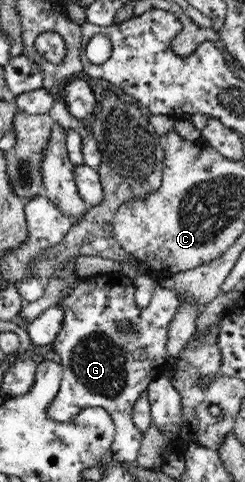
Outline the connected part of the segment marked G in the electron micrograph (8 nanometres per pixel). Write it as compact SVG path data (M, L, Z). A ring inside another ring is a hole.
M118 272L97 274L82 279L70 289L71 293L58 307L64 308L63 327L54 339L54 351L60 357L63 371L57 381L57 394L45 414L52 421L70 421L77 413L88 407L106 409L114 420L115 437L110 447L112 459L121 463L134 463L141 448L142 432L132 421L133 407L144 389L155 380L162 367L166 367L166 345L168 329L174 320L176 306L183 303L180 295L174 291L159 287L153 295L151 303L146 308L138 308L135 301L135 289L127 282L124 275ZM125 324L132 324L132 331L125 333L121 329Z

